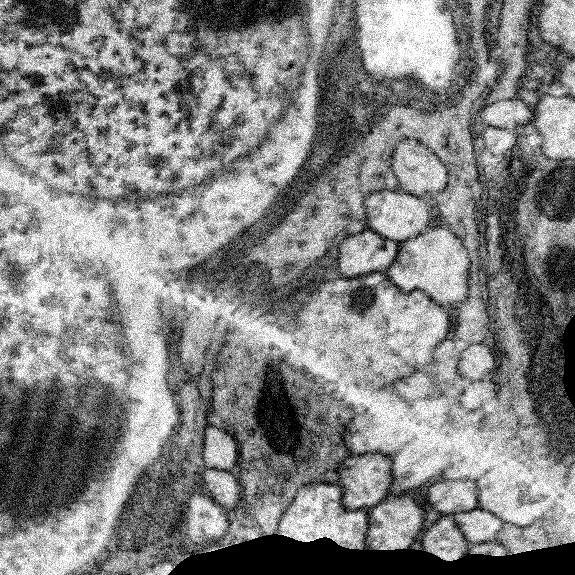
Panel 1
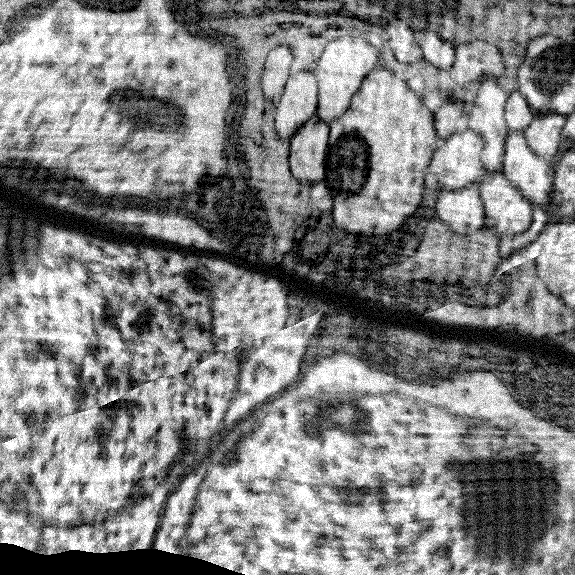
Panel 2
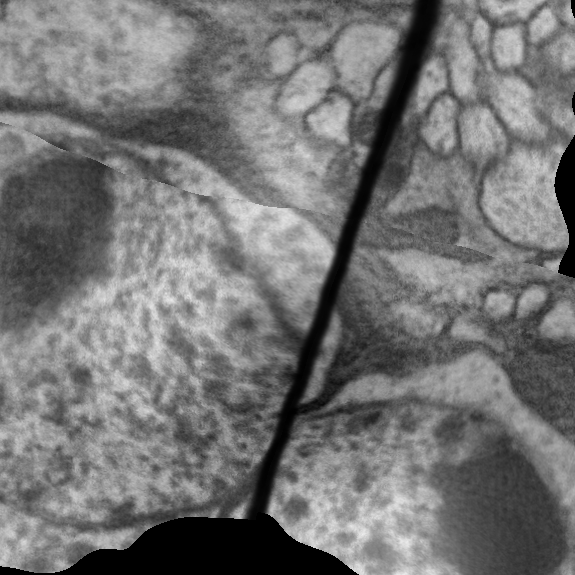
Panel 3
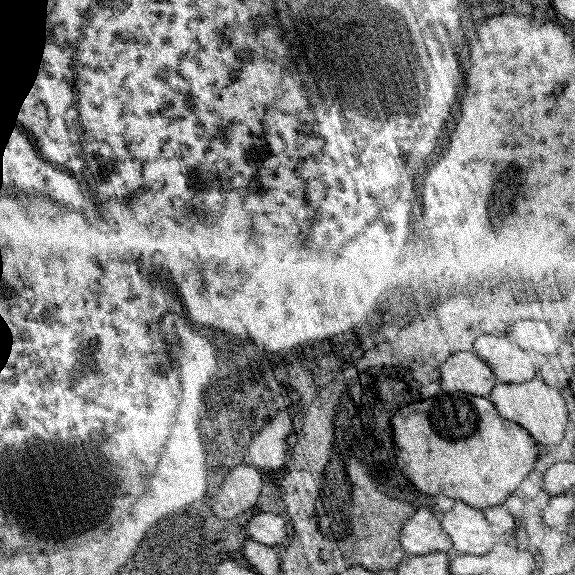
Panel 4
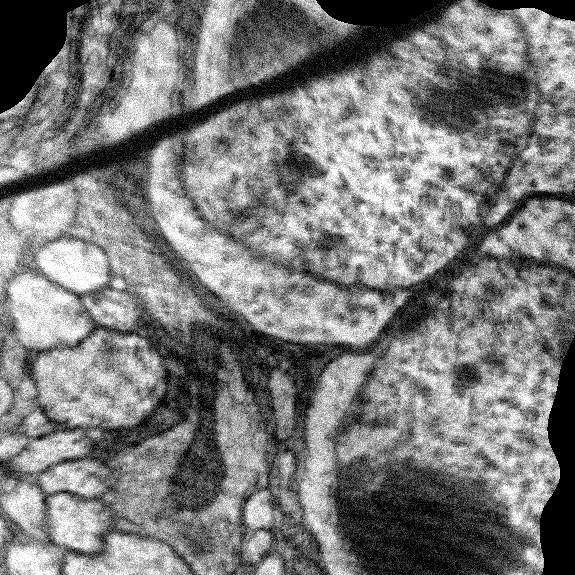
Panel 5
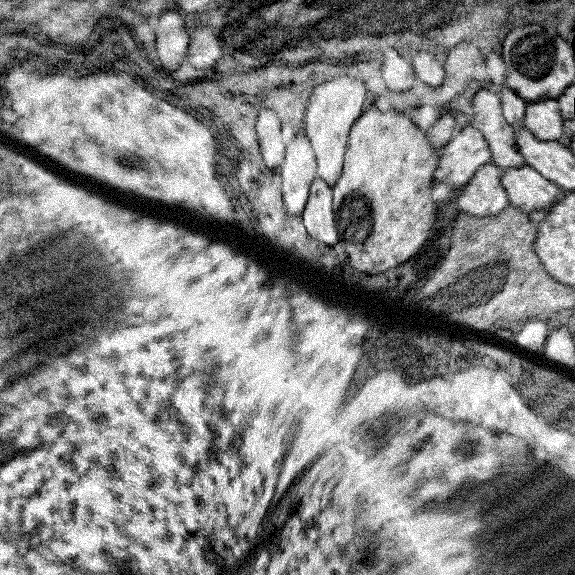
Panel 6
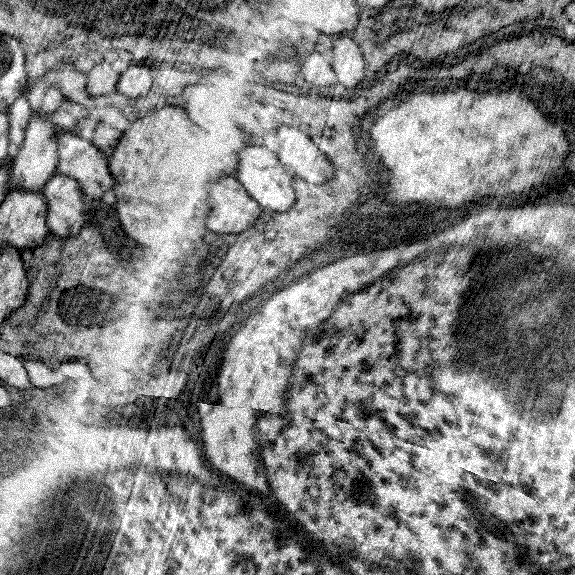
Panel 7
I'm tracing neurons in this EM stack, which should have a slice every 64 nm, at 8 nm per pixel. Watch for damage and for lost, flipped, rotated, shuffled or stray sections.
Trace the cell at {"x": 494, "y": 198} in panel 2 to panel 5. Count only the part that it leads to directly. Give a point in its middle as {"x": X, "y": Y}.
{"x": 76, "y": 522}

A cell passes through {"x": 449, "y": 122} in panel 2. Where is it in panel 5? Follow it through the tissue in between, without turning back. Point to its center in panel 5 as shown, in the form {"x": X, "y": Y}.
{"x": 36, "y": 427}

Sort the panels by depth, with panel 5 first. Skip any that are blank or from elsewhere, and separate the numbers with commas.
5, 1, 7, 3, 6, 4, 2

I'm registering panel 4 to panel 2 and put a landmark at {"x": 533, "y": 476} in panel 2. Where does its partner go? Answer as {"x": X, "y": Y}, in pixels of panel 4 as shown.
{"x": 77, "y": 512}

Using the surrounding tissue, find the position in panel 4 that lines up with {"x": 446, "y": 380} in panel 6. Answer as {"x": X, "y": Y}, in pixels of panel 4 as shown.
{"x": 202, "y": 436}

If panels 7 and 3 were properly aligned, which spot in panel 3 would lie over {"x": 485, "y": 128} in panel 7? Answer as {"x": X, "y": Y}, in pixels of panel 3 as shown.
{"x": 42, "y": 34}

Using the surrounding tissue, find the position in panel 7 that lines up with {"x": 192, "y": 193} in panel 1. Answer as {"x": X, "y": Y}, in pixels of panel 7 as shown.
{"x": 291, "y": 355}

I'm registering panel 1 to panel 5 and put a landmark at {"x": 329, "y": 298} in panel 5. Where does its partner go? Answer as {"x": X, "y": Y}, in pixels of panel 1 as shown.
{"x": 144, "y": 216}

